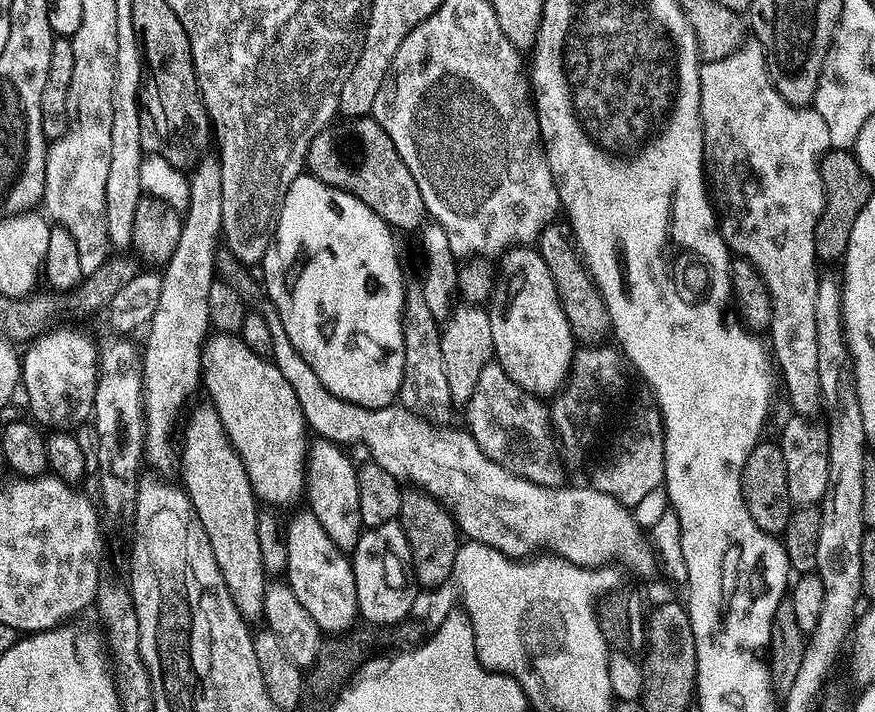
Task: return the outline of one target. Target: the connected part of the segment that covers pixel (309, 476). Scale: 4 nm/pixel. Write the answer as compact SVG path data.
M313 439L308 445L306 461L306 504L318 518L322 530L330 537L330 542L346 554L358 546L360 533L364 531L362 509L358 502L357 465L347 456L345 449L332 440Z

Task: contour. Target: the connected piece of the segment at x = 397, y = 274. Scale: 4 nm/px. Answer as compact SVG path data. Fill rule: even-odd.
M302 174L298 178L294 178L294 182L288 187L275 237L262 261L262 269L264 268L262 288L268 291L267 299L278 310L278 314L282 318L282 326L286 326L286 338L290 338L294 350L298 354L302 354L302 358L306 358L306 362L310 362L310 370L314 370L314 374L318 374L318 382L322 382L322 386L326 386L328 392L363 408L389 407L399 397L402 386L406 359L404 351L406 287L404 288L404 272L400 269L399 258L396 257L396 240L392 235L394 235L393 229L378 214L374 214L374 210L370 210L370 206L366 206L366 202L354 198L354 194L343 192L341 188L335 188L322 182L317 176Z

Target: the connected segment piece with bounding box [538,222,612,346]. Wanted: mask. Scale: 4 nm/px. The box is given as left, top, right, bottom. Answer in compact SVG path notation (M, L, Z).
M553 222L542 230L538 251L542 262L546 262L546 270L550 270L550 278L554 278L554 290L558 290L558 302L562 302L562 314L566 314L566 322L570 322L573 337L581 345L600 346L612 332L610 310L602 298L600 288L592 280L592 274L574 243L571 231L561 224Z

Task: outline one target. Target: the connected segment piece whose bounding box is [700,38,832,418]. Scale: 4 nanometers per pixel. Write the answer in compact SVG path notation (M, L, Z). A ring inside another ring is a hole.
M749 39L747 42L740 44L735 52L731 52L729 56L724 58L718 58L717 60L709 60L707 62L701 63L700 65L700 121L702 122L702 130L704 131L704 175L706 177L706 187L710 193L710 199L718 213L720 233L723 234L726 238L733 238L732 236L764 236L764 260L757 259L755 261L756 269L758 274L762 274L762 278L766 282L766 286L770 290L772 295L772 327L770 329L770 337L772 336L772 348L770 344L770 352L774 357L774 364L780 367L780 372L784 375L784 384L788 387L788 400L792 403L791 411L805 418L810 418L814 416L814 412L818 411L820 406L822 408L822 397L820 395L820 375L818 374L818 333L816 324L814 322L814 310L816 308L817 299L818 299L818 286L820 285L821 273L816 272L818 269L818 261L816 258L816 251L814 250L814 230L818 226L818 218L822 214L824 209L824 183L822 182L822 174L820 173L820 160L824 157L824 153L829 151L832 148L832 143L830 142L830 130L826 130L826 122L822 122L820 115L816 113L815 107L812 106L797 106L786 102L786 98L782 98L780 91L772 85L772 76L768 72L768 60L764 57L764 48L763 46L756 41L756 39Z

